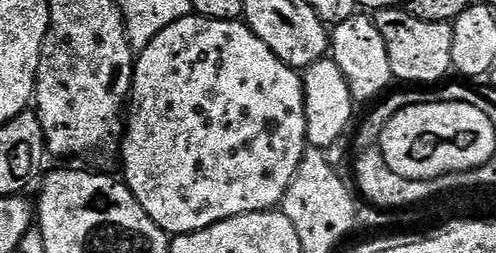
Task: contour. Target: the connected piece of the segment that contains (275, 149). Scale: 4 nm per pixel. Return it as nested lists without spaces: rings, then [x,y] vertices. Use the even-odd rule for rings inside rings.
[[[193,16],[183,18],[167,26],[145,50],[139,51],[136,60],[136,75],[132,78],[132,93],[130,102],[136,105],[136,111],[131,111],[130,121],[126,126],[124,142],[124,175],[123,181],[130,192],[146,208],[146,216],[158,224],[165,234],[196,233],[208,229],[220,221],[230,217],[242,216],[246,213],[262,213],[275,211],[283,203],[287,190],[292,186],[300,165],[308,150],[308,120],[306,116],[307,100],[304,99],[304,79],[293,67],[286,65],[281,58],[270,52],[268,45],[243,21],[227,22],[213,18]]]

